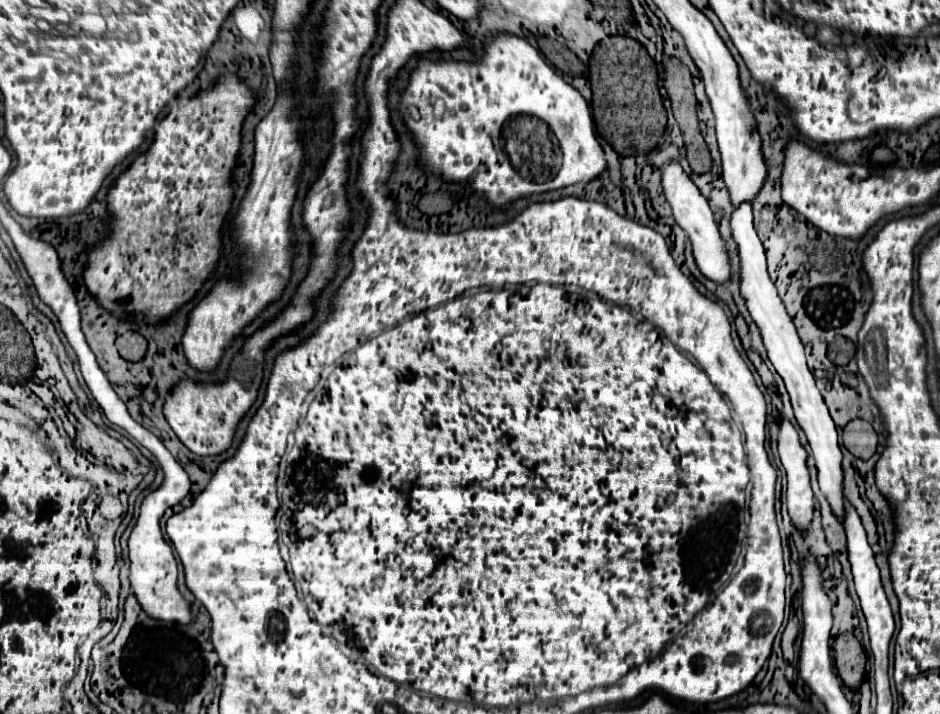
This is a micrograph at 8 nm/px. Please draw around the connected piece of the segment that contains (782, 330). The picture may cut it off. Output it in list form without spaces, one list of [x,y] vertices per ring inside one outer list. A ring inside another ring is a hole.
[[[739,206],[733,210],[731,216],[731,230],[733,230],[733,238],[739,244],[739,258],[741,258],[741,294],[747,302],[749,314],[753,316],[753,320],[757,322],[769,360],[775,366],[777,374],[783,378],[787,392],[791,396],[791,406],[795,410],[795,418],[797,424],[801,426],[801,430],[805,432],[813,456],[815,456],[815,464],[819,470],[819,486],[825,492],[833,512],[837,514],[837,518],[843,522],[843,470],[841,470],[841,450],[837,444],[837,430],[835,424],[829,416],[829,410],[823,402],[821,392],[815,386],[815,378],[811,374],[811,370],[807,368],[805,362],[805,352],[803,352],[803,344],[799,340],[799,334],[795,330],[795,324],[791,320],[791,316],[787,314],[775,284],[769,278],[767,266],[765,266],[765,250],[761,240],[757,238],[757,232],[753,228],[753,214],[751,214],[751,206]]]

